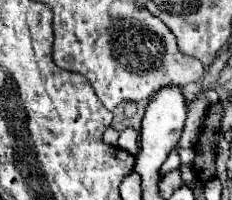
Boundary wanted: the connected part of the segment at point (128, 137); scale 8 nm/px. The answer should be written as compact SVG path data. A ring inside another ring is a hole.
M132 126L124 128L124 130L120 132L118 146L120 146L122 150L126 150L128 154L132 154L132 156L134 156L134 154L138 152L138 132L136 132Z

